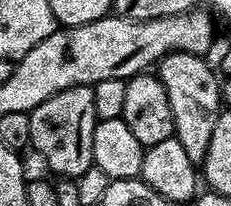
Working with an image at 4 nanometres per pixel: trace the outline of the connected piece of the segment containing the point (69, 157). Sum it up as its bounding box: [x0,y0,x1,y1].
[29,86,95,179]

